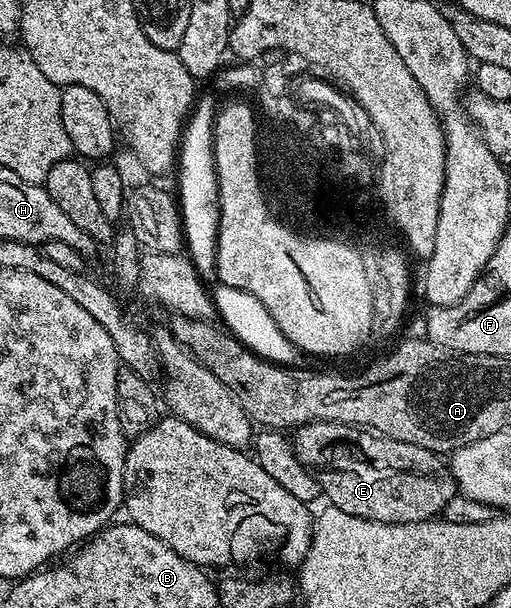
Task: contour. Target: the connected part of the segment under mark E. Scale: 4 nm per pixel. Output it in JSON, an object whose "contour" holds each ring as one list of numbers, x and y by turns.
{"contour":[[312,421,295,430,294,444,300,460,316,472,327,504,362,519,382,524,430,521,439,518,444,505,458,493,451,472,437,454,354,425]]}

